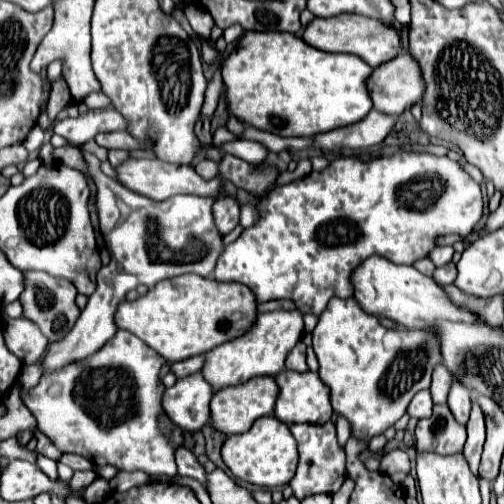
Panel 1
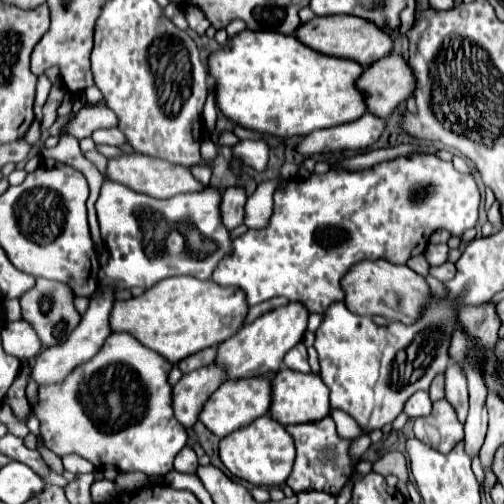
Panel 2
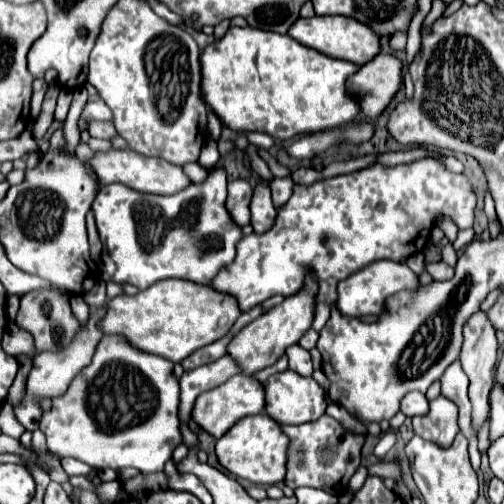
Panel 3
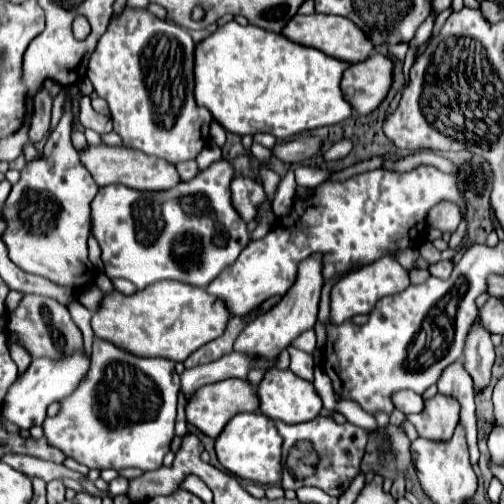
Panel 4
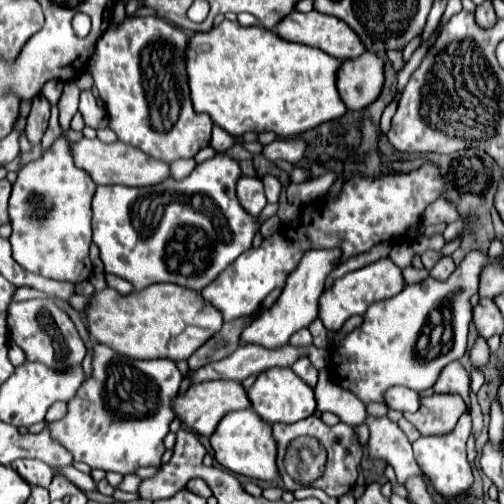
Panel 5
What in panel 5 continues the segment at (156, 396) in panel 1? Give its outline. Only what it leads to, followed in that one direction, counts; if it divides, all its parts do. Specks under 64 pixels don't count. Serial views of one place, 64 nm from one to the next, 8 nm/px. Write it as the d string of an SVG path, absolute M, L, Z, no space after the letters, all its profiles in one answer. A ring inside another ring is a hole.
M94 344L94 372L92 378L86 380L78 394L68 402L68 414L48 424L50 434L62 446L66 446L74 460L86 462L90 468L100 468L106 472L118 474L134 474L140 466L160 466L160 458L164 454L164 436L168 434L168 424L174 420L174 412L170 408L172 398L176 396L182 374L174 360L128 360L124 356L116 356L106 346Z

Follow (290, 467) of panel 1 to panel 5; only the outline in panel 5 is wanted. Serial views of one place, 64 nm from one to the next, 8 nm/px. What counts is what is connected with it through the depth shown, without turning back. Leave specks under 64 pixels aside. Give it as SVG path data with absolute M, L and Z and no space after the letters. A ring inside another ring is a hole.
M238 410L228 412L220 424L216 426L216 432L210 436L210 446L214 450L214 458L218 464L222 464L226 470L234 474L242 474L248 478L258 480L276 480L276 440L272 436L272 426L266 424L254 410Z

